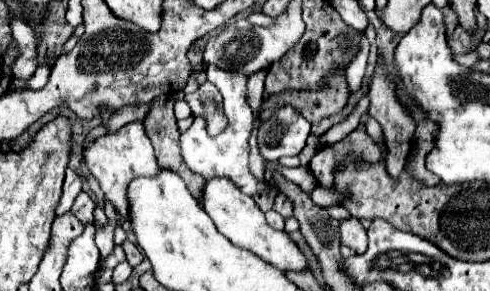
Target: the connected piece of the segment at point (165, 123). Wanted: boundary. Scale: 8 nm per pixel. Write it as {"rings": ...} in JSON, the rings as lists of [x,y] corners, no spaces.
{"rings":[[[159,96],[151,102],[151,112],[145,118],[145,130],[155,148],[159,166],[179,174],[189,186],[189,192],[199,200],[199,196],[203,196],[205,178],[193,174],[179,154],[179,128],[173,116],[171,96]]]}

